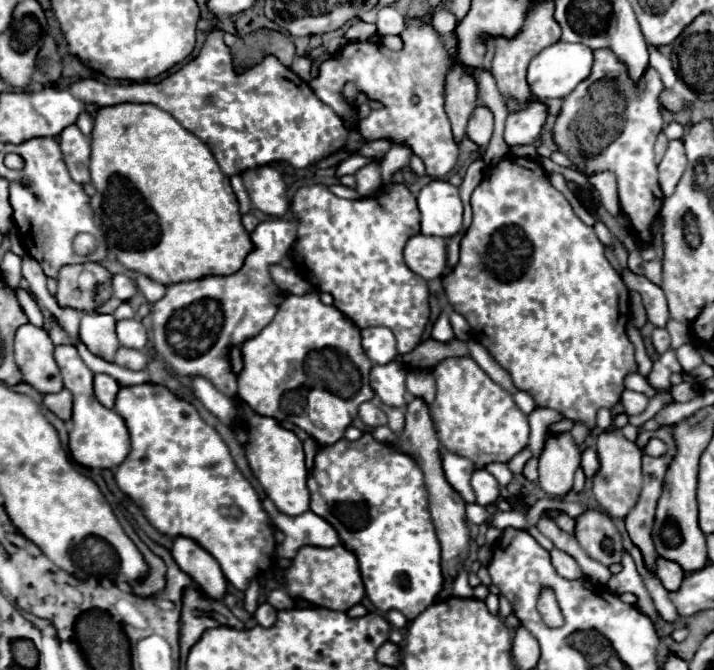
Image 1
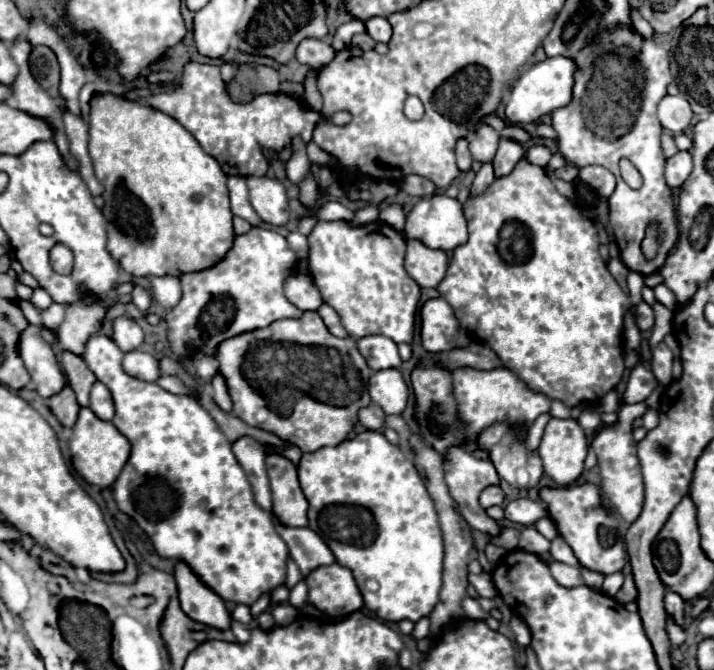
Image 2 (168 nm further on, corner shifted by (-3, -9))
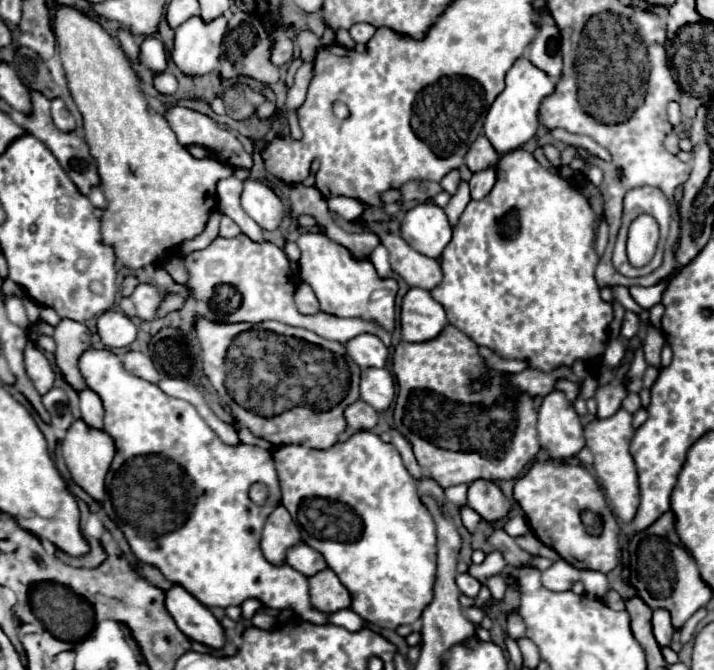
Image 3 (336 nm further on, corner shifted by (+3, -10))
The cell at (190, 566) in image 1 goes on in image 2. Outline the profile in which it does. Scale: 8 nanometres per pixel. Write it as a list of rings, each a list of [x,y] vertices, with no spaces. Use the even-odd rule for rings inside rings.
[[[176,564],[176,586],[178,586],[178,598],[180,598],[180,608],[188,618],[194,622],[212,626],[216,630],[228,630],[230,628],[230,614],[218,594],[214,594],[208,586],[204,586],[192,570],[184,564]]]

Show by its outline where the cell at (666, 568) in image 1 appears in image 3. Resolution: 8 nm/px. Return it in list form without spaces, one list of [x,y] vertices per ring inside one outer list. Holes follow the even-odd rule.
[[[656,609],[656,611],[654,611],[652,627],[654,627],[654,637],[656,637],[658,645],[660,645],[660,647],[670,645],[674,627],[672,627],[672,621],[670,621],[670,613],[668,613],[666,609]]]

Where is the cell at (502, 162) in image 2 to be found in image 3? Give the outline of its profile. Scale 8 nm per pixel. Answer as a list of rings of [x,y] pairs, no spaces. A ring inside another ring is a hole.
[[[488,167],[484,171],[478,171],[472,175],[470,179],[470,193],[472,193],[472,199],[484,199],[492,187],[496,183],[496,167]]]

